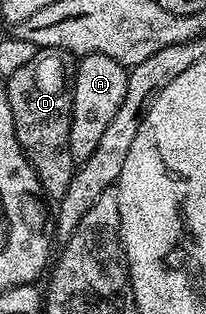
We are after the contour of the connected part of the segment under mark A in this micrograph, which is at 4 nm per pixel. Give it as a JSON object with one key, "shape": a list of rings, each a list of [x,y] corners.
{"shape":[[[99,52],[83,55],[78,69],[72,72],[72,91],[70,93],[70,149],[72,158],[81,162],[89,158],[96,150],[104,130],[116,118],[120,102],[128,90],[128,72],[120,62],[108,58]]]}

